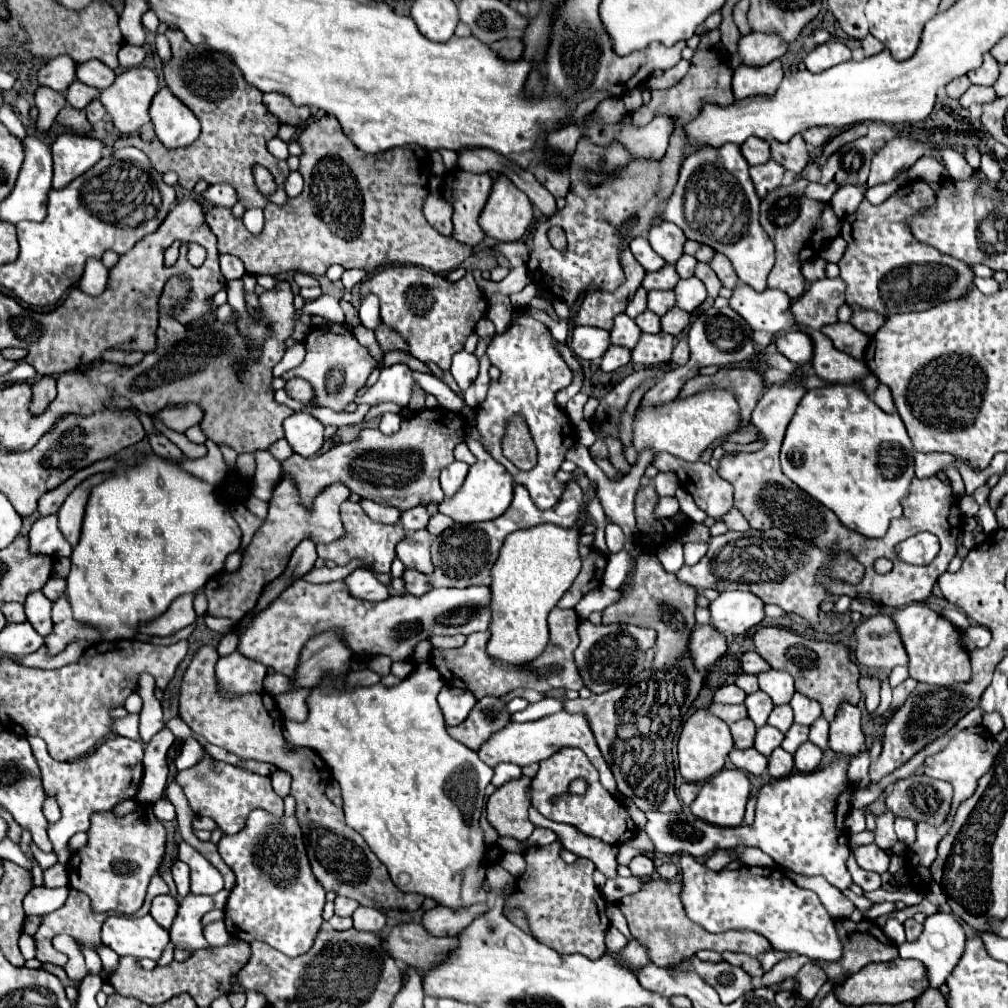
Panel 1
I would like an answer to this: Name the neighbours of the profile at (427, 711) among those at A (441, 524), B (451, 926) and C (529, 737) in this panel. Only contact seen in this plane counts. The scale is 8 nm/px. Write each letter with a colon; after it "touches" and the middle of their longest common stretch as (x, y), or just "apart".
A: apart
B: touches (461, 907)
C: touches (483, 761)

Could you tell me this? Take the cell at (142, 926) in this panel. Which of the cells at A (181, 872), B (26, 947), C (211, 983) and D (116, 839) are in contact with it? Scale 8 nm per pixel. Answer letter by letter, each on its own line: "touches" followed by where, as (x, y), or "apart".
A: apart
B: apart
C: touches (129, 956)
D: touches (120, 914)

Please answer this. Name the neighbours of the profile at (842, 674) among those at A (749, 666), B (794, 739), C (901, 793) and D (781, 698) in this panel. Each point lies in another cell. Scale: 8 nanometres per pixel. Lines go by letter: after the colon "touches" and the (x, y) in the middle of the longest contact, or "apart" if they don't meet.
A: touches (763, 658)
B: apart
C: apart
D: touches (788, 673)

